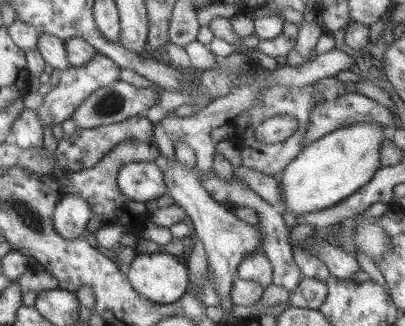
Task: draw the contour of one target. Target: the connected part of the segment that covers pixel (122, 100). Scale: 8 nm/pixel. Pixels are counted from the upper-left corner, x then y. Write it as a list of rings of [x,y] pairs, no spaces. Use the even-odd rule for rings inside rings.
[[[118,79],[113,85],[98,88],[94,93],[74,110],[71,120],[77,128],[94,129],[98,126],[110,125],[113,123],[123,122],[129,117],[145,113],[151,106],[160,105],[162,98],[158,97],[156,91],[149,88],[137,88],[128,82]]]

